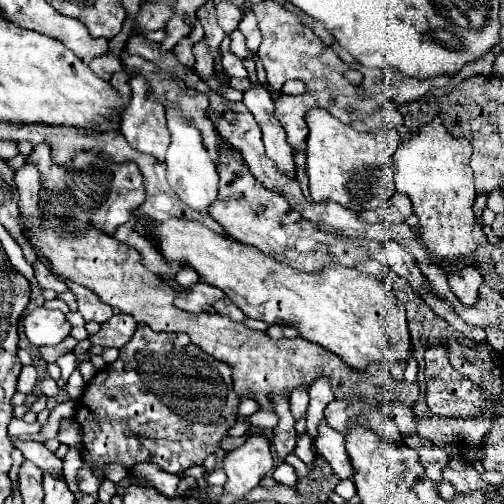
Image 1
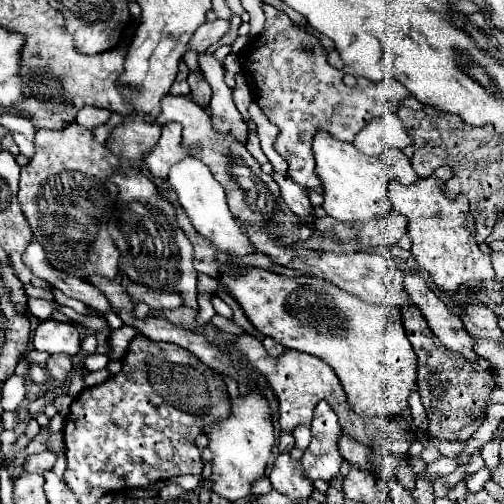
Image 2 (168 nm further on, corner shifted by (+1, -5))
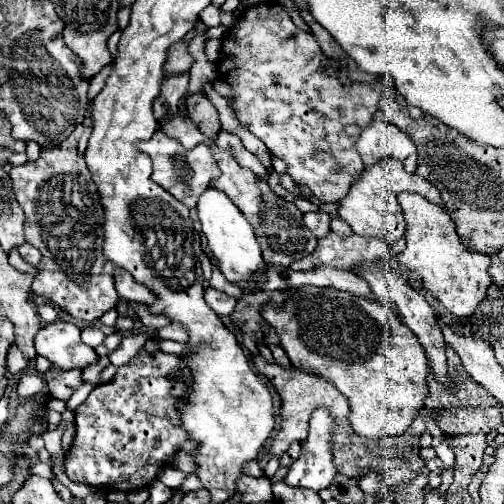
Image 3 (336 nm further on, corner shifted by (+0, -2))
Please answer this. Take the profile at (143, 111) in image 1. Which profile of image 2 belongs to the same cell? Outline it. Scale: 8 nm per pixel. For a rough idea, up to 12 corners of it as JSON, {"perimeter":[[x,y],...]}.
{"perimeter":[[167,123],[145,157],[153,177],[167,179],[171,165],[191,155],[181,125]]}

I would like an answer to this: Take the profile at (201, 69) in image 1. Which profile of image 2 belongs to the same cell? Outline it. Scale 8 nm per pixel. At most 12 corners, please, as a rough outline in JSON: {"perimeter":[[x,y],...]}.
{"perimeter":[[189,73],[191,97],[203,109],[209,107],[211,87],[205,77]]}

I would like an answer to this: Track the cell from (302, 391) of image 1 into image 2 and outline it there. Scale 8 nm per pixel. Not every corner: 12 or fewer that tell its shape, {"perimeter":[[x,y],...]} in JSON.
{"perimeter":[[301,425],[293,431],[295,447],[305,451],[311,439],[309,429]]}

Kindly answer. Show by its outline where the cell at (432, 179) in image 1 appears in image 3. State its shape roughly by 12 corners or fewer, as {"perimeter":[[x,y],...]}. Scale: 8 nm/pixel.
{"perimeter":[[400,192],[398,262],[454,316],[492,284],[444,206]]}

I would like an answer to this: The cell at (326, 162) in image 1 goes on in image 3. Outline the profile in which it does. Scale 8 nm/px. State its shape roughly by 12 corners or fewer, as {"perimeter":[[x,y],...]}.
{"perimeter":[[400,160],[366,166],[338,202],[364,236],[400,240],[398,192],[444,206],[440,192]]}

